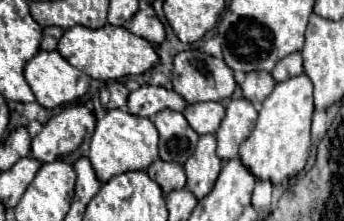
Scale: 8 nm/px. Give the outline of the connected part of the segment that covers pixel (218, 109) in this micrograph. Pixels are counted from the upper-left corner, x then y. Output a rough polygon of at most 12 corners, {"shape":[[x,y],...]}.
{"shape":[[221,102],[189,104],[183,114],[195,132],[215,134],[225,116]]}

